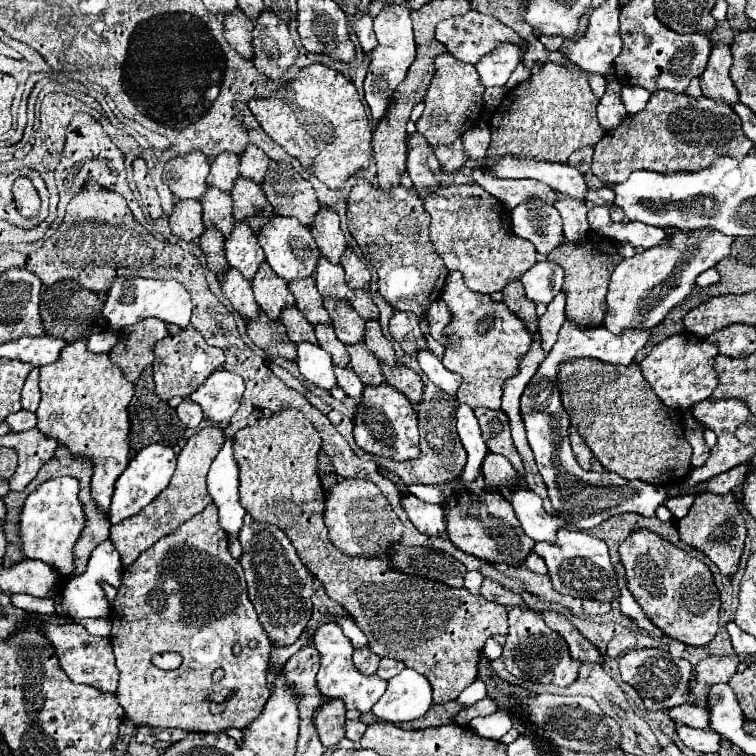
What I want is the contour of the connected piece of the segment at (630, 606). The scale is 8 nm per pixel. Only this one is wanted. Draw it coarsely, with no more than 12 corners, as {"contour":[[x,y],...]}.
{"contour":[[620,579],[620,611],[632,617],[648,633],[662,635],[658,627],[642,613],[640,605]]}

